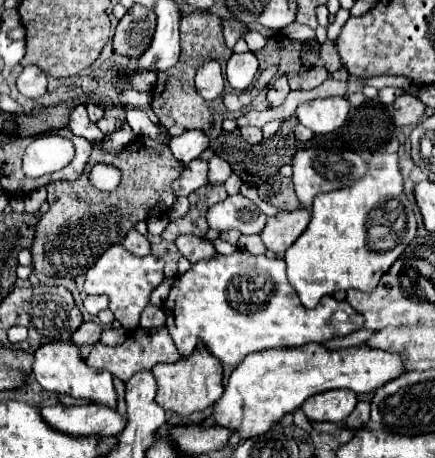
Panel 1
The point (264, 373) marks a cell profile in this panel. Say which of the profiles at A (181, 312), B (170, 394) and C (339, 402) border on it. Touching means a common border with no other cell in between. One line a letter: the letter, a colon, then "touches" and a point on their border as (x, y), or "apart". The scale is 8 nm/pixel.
A: touches (278, 348)
B: touches (220, 397)
C: touches (327, 390)

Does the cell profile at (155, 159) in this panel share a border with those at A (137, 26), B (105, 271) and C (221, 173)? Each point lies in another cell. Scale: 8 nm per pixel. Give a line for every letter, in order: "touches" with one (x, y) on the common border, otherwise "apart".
A: apart
B: touches (101, 256)
C: apart

